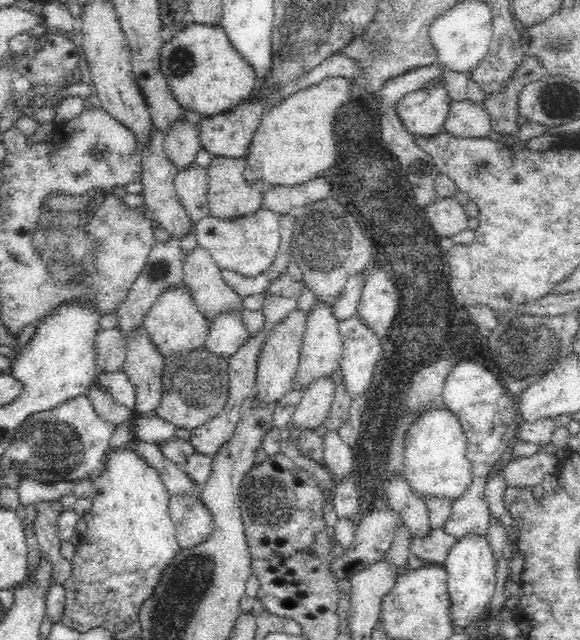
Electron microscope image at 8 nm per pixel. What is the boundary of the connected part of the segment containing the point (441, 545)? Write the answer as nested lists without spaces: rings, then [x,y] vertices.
[[[431,527],[429,534],[425,534],[423,538],[411,536],[409,551],[423,562],[443,565],[449,554],[449,548],[457,542],[456,540],[455,537],[445,534],[442,528]]]

